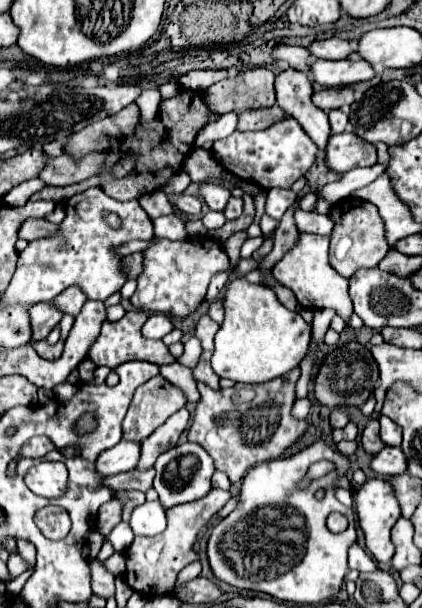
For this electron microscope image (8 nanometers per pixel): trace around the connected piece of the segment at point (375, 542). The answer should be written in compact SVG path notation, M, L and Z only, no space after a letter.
M380 478L366 480L354 494L354 506L356 506L358 524L364 532L366 548L370 550L370 554L374 556L376 562L390 562L392 554L394 554L394 544L390 540L390 530L392 530L394 522L400 518L400 506L398 506L398 500L394 496L392 486L386 480L380 480Z

